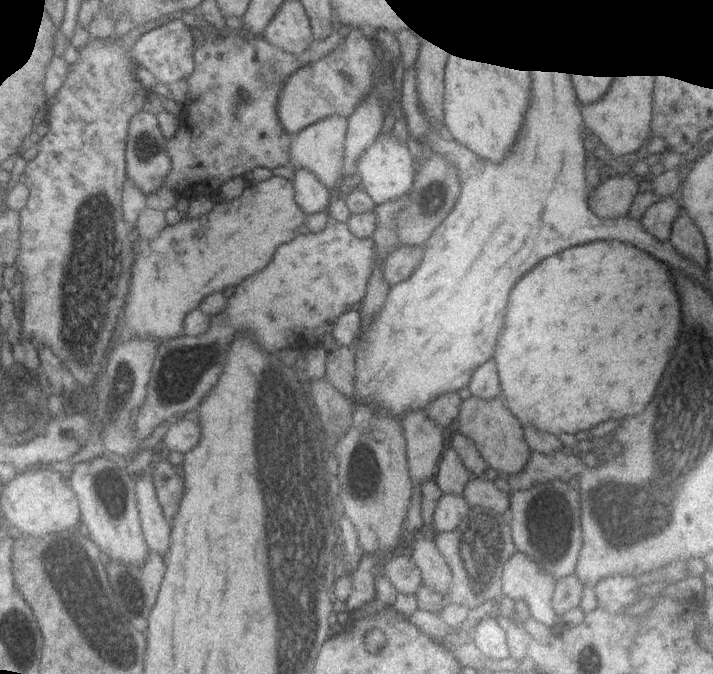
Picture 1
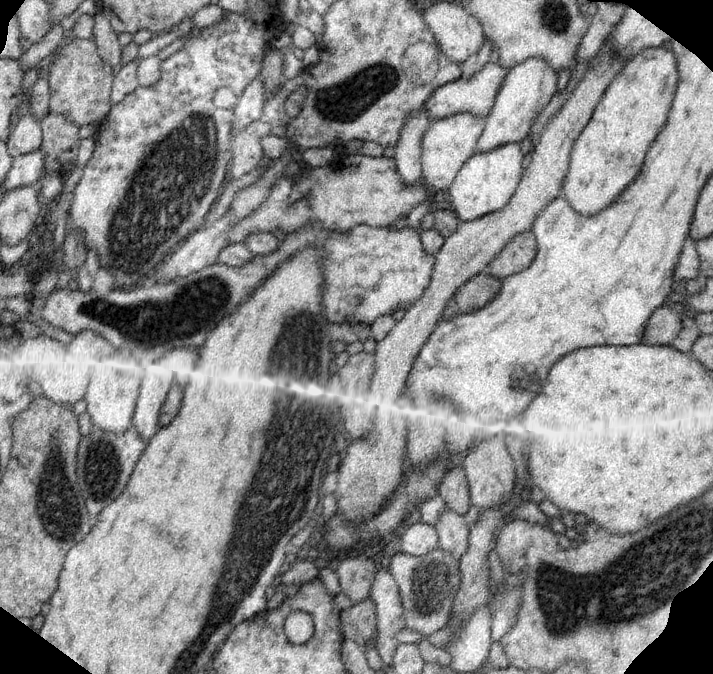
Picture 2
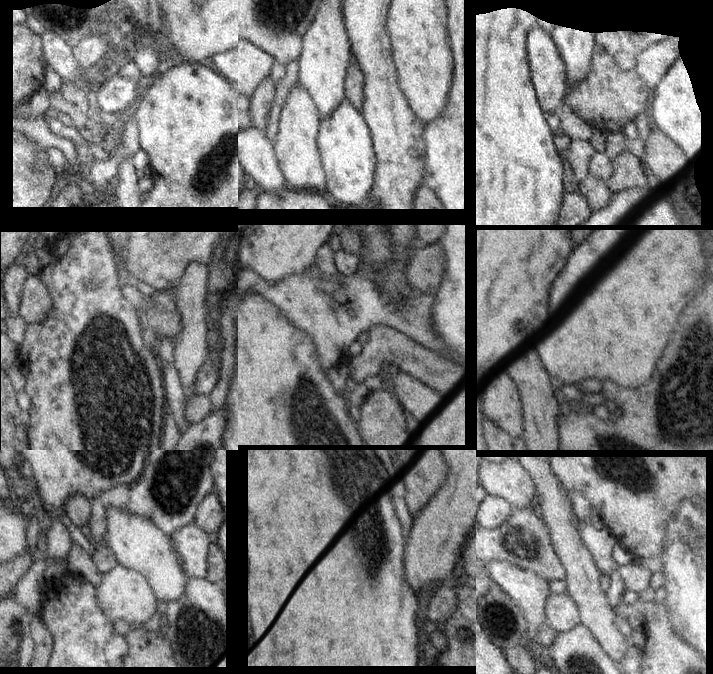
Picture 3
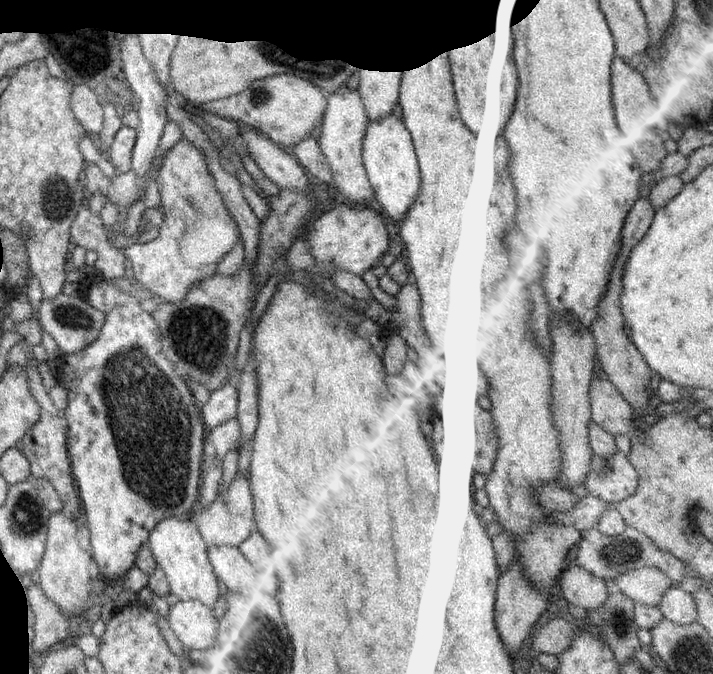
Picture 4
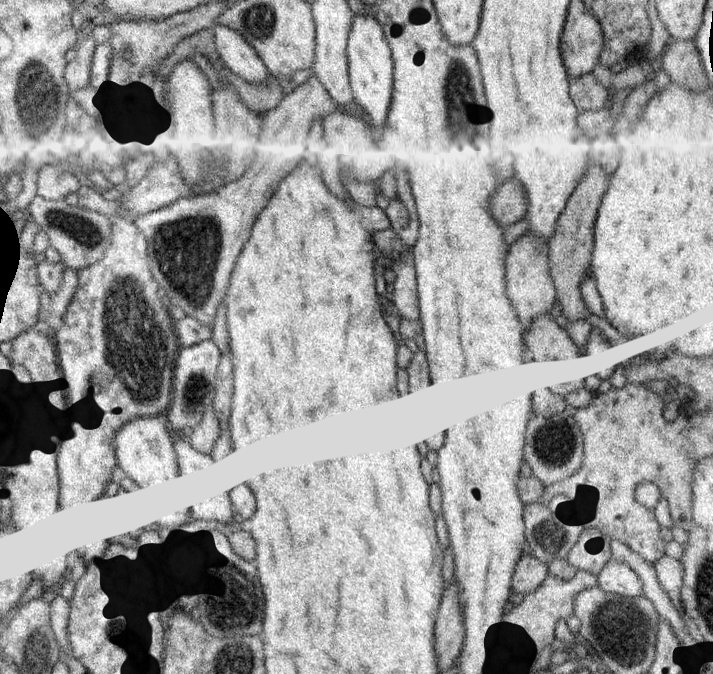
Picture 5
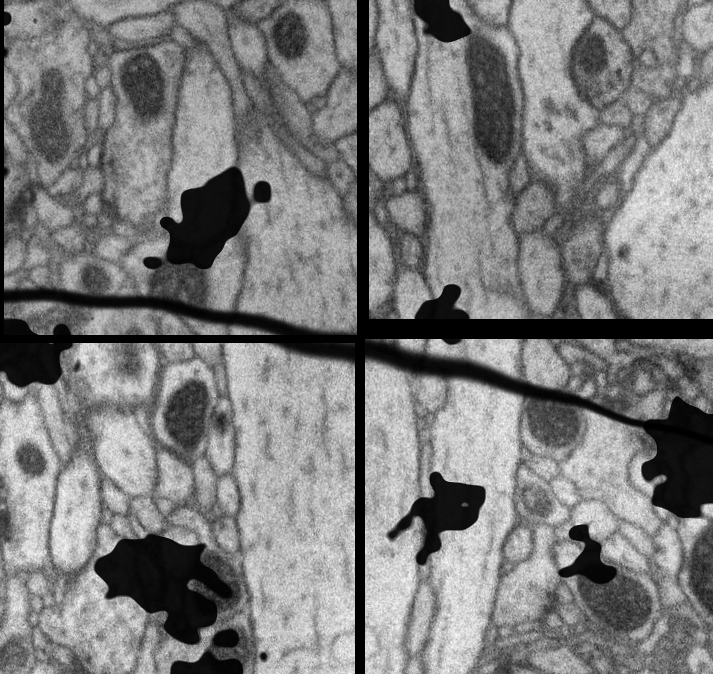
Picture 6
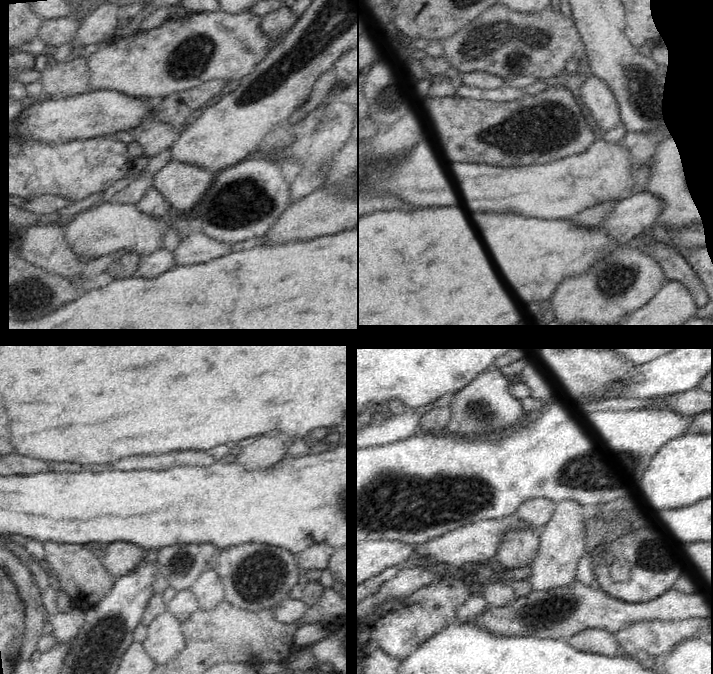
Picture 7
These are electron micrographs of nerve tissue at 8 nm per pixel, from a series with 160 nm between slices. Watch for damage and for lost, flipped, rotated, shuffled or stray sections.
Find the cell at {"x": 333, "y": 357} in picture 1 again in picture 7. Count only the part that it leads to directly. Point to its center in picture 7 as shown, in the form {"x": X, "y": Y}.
{"x": 263, "y": 453}

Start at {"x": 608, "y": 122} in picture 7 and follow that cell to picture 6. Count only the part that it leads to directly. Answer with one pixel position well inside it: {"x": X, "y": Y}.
{"x": 133, "y": 30}

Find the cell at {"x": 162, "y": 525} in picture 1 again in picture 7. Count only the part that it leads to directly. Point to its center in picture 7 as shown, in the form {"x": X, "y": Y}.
{"x": 183, "y": 184}

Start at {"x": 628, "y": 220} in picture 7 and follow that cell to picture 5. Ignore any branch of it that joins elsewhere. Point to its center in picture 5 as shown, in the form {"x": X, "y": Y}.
{"x": 236, "y": 54}

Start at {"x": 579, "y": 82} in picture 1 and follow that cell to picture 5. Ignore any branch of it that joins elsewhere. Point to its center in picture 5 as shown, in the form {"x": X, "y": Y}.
{"x": 581, "y": 39}

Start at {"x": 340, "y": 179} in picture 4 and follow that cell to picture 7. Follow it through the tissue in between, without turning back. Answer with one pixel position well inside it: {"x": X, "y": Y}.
{"x": 671, "y": 306}

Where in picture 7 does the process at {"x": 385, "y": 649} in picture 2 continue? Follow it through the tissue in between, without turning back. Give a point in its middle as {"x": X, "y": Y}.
{"x": 165, "y": 642}

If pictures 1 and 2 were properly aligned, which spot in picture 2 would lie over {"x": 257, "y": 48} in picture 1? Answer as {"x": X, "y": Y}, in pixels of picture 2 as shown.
{"x": 417, "y": 31}

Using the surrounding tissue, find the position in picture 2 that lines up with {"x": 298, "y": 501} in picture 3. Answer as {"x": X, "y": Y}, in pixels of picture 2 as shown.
{"x": 249, "y": 401}

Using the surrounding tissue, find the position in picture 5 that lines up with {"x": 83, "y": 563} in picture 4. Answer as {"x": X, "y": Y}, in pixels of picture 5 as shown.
{"x": 53, "y": 463}

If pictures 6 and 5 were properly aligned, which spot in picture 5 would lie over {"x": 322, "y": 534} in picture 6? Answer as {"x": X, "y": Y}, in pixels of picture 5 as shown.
{"x": 338, "y": 560}

